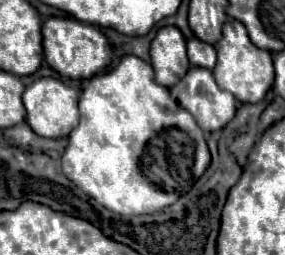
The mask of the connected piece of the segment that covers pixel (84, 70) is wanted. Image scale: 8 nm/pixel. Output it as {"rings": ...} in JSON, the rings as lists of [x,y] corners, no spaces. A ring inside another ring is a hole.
{"rings":[[[53,16],[43,22],[41,32],[43,32],[43,50],[45,50],[47,64],[65,78],[73,78],[73,80],[91,78],[111,62],[109,40],[97,26],[79,22],[75,18],[55,18]]]}

